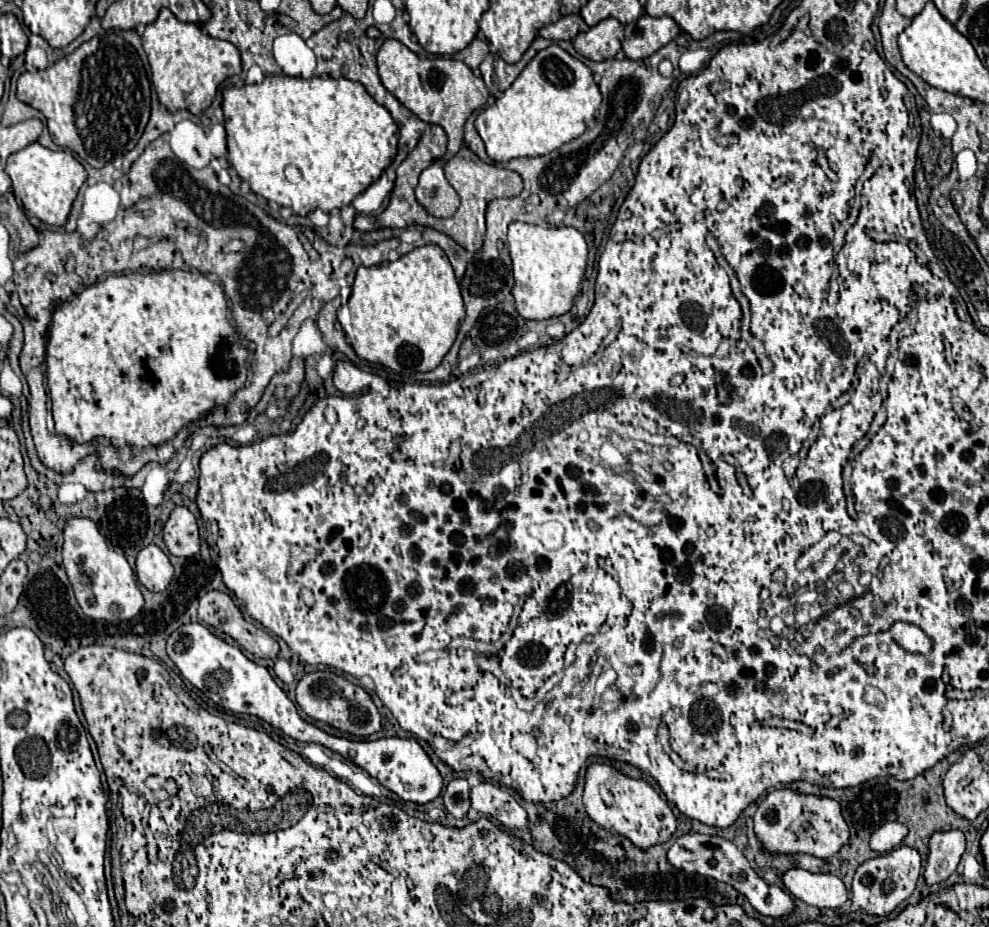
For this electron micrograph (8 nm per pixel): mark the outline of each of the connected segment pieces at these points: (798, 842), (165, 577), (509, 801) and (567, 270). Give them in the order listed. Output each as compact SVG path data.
M790 788L768 792L754 814L754 830L758 840L772 852L802 852L818 858L834 856L850 838L850 828L842 816L840 802Z
M148 544L136 556L136 576L148 590L164 592L174 578L174 566L162 548Z
M478 782L470 790L472 808L488 818L498 820L504 826L526 828L526 810L508 792L502 792L490 782Z
M512 222L508 228L508 252L514 266L514 288L516 310L526 320L546 320L552 316L566 314L586 272L588 246L584 236L576 228L560 226L532 226L524 222Z

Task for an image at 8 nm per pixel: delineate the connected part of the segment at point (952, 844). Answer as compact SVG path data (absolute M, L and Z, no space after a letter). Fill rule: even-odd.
M962 830L938 832L930 838L930 852L924 878L928 884L944 882L958 866L960 856L966 850L966 836Z

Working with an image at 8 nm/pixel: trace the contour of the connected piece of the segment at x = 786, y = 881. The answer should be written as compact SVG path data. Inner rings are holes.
M796 866L782 874L782 884L794 898L820 910L840 908L848 898L848 892L838 876L814 874Z

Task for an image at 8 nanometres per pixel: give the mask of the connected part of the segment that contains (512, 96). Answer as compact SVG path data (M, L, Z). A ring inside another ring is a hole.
M552 44L540 50L512 86L486 110L476 116L476 130L494 162L510 162L522 156L544 156L562 144L578 138L586 122L594 118L602 102L592 72L578 58Z

